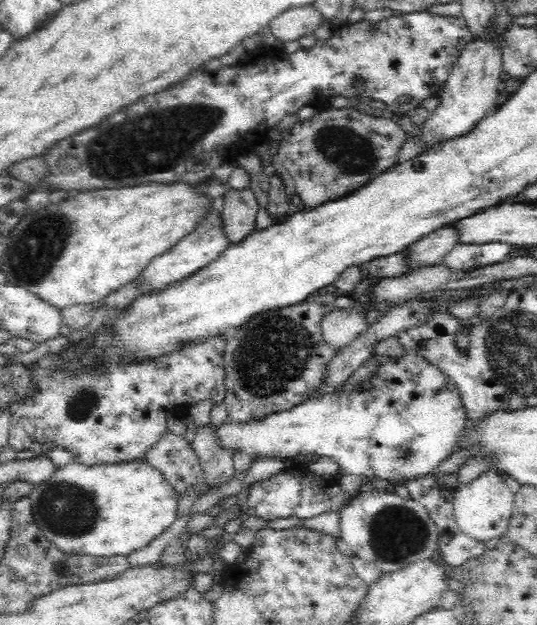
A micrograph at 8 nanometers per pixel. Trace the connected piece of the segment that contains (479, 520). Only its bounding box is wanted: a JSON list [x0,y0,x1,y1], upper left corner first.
[454,470,514,543]

